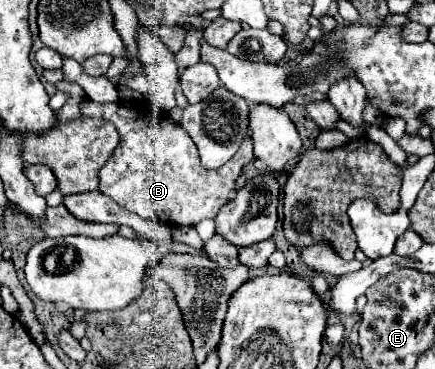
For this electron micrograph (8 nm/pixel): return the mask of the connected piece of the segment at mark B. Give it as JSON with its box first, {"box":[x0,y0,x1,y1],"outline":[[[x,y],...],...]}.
{"box":[80,99,254,225],"outline":[[[86,99],[80,103],[80,111],[88,117],[112,121],[120,133],[118,147],[98,171],[100,193],[144,219],[158,219],[166,225],[196,225],[206,217],[214,219],[220,207],[236,195],[236,179],[242,167],[254,159],[252,141],[246,137],[228,163],[218,169],[204,169],[198,159],[198,149],[186,131],[146,99],[130,105],[104,105]]]}

